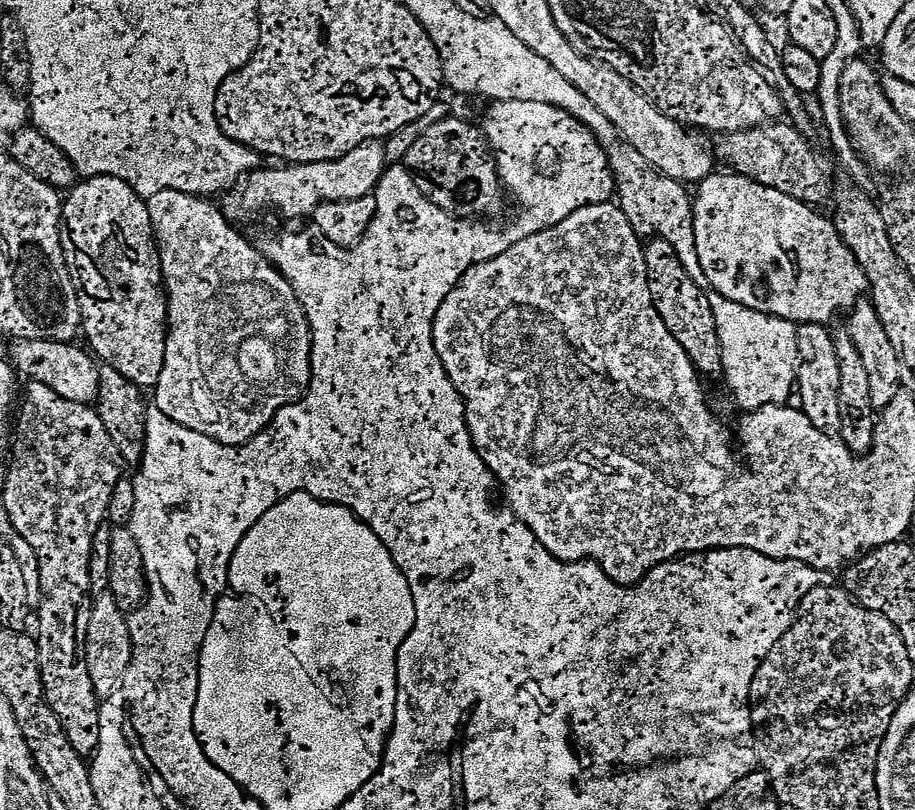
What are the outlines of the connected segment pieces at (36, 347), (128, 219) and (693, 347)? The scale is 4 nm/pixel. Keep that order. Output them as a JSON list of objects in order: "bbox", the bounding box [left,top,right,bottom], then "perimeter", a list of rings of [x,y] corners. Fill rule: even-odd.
[{"bbox":[10,340,102,406],"perimeter":[[[21,340],[11,346],[10,363],[23,379],[25,376],[25,381],[43,384],[55,396],[75,404],[88,406],[97,399],[102,387],[102,376],[96,373],[97,361],[83,347],[80,349],[76,348],[75,343],[55,344],[45,340]]]},{"bbox":[60,176,168,390],"perimeter":[[[113,176],[81,179],[62,204],[60,244],[64,247],[64,262],[68,265],[68,276],[80,307],[82,332],[85,337],[88,335],[87,347],[101,361],[104,359],[113,373],[141,390],[155,389],[164,365],[168,301],[162,287],[158,249],[147,203],[126,182]]]},{"bbox":[650,270,723,376],"perimeter":[[[686,270],[654,271],[650,274],[652,302],[657,316],[670,330],[672,336],[688,353],[701,375],[717,376],[723,373],[723,351],[720,350],[719,333],[714,326],[707,297],[698,285],[690,278]]]}]

